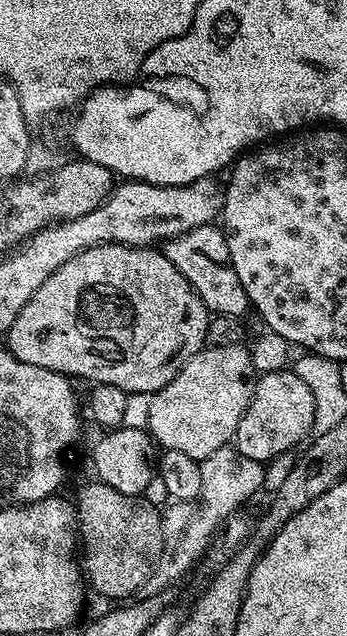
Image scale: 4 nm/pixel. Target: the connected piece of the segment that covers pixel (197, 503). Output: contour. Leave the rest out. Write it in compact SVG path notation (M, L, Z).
M227 445L221 447L216 453L200 461L201 465L201 491L196 500L188 502L176 501L169 504L162 516L163 523L163 551L158 559L158 564L149 579L139 588L138 599L147 599L156 596L160 592L167 590L168 582L174 577L178 577L188 572L197 561L198 557L205 551L210 539L216 529L218 530L237 512L240 505L244 504L264 483L265 466L251 458L244 457L237 451L237 448Z

